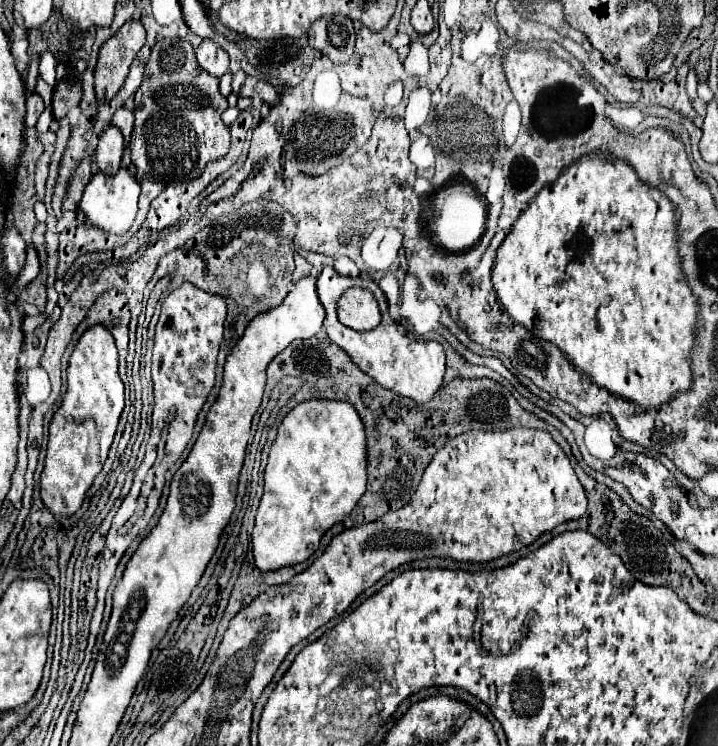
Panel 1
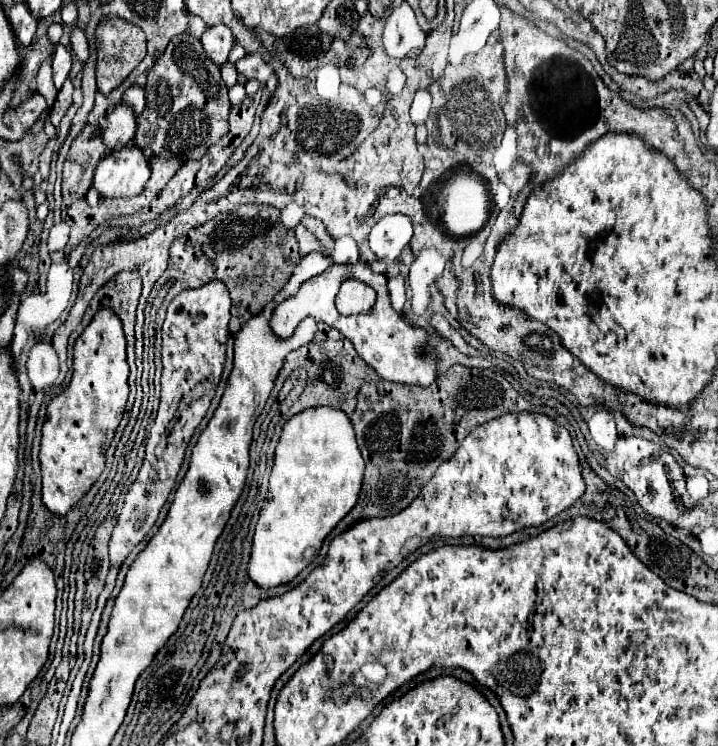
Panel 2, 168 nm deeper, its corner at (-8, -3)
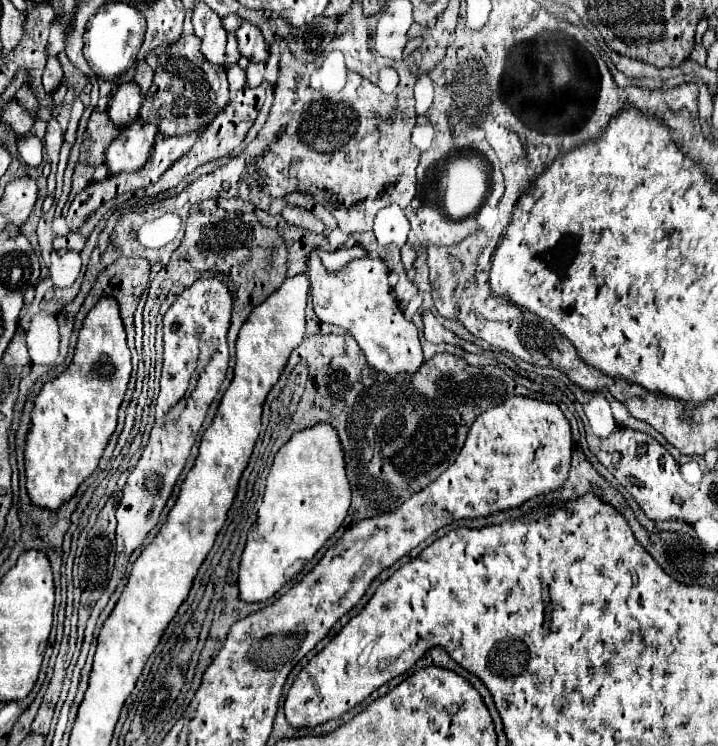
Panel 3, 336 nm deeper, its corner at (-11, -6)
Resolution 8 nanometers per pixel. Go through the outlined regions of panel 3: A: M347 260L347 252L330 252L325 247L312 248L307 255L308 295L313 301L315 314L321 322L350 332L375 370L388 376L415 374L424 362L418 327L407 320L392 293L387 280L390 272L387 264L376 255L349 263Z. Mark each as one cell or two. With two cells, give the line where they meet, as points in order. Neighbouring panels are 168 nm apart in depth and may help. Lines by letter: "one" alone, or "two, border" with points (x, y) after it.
A: two, border (319, 248), (317, 253), (320, 260), (331, 270), (340, 268), (348, 263)

